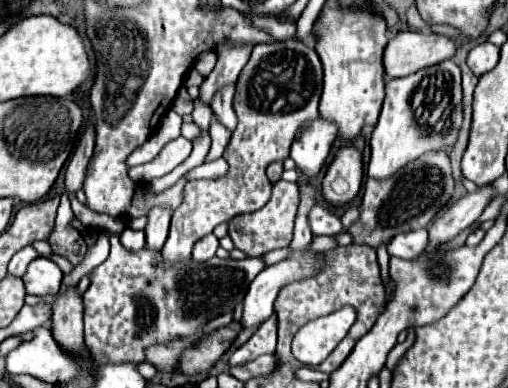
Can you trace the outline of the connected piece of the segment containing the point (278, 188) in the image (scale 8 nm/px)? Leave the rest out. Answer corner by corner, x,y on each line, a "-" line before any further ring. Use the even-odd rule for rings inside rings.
278,180
272,188
272,198
258,212
238,214
236,218
232,218
228,222
228,234
234,242
234,248
242,250
248,258
258,258
258,256
264,256
270,250
286,248
290,244
290,238
292,238
292,228
294,228
298,202
300,202
298,184

